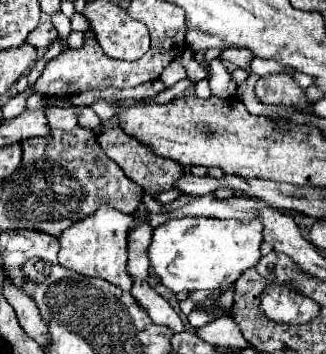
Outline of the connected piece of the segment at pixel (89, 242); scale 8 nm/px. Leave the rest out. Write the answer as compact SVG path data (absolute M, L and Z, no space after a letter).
M104 207L98 209L92 217L86 217L84 221L78 221L76 225L70 225L60 233L60 253L58 261L60 265L90 277L100 277L110 281L112 285L130 291L132 279L126 273L126 233L132 225L132 215L120 213L118 209Z

